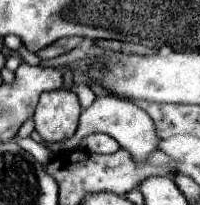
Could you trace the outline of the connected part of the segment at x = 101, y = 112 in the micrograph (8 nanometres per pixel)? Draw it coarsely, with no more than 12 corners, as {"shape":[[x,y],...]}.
{"shape":[[98,97],[70,139],[42,141],[52,153],[106,133],[144,163],[158,149],[152,119],[132,101]]}

